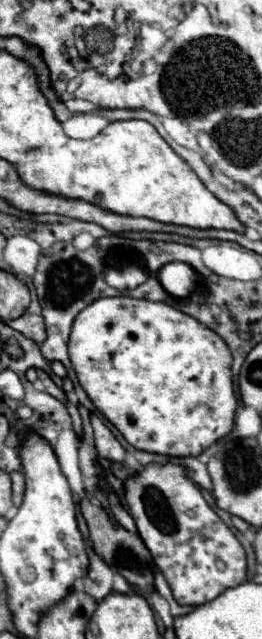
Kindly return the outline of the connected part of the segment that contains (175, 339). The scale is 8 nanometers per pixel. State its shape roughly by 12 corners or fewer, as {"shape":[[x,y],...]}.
{"shape":[[96,299],[68,347],[136,449],[234,427],[226,341],[172,305]]}

